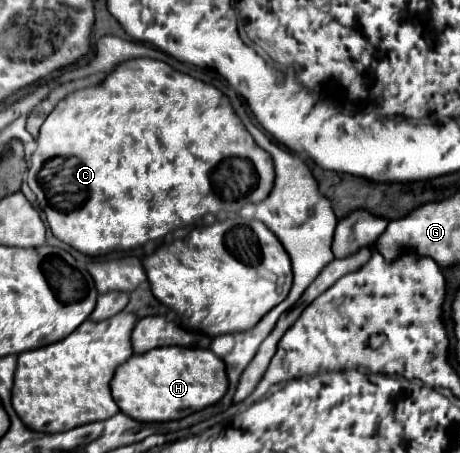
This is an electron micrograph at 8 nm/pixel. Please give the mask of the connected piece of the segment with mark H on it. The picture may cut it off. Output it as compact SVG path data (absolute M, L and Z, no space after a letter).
M155 348L131 356L111 380L111 392L121 412L139 422L181 420L193 412L217 404L227 392L225 362L203 348Z

